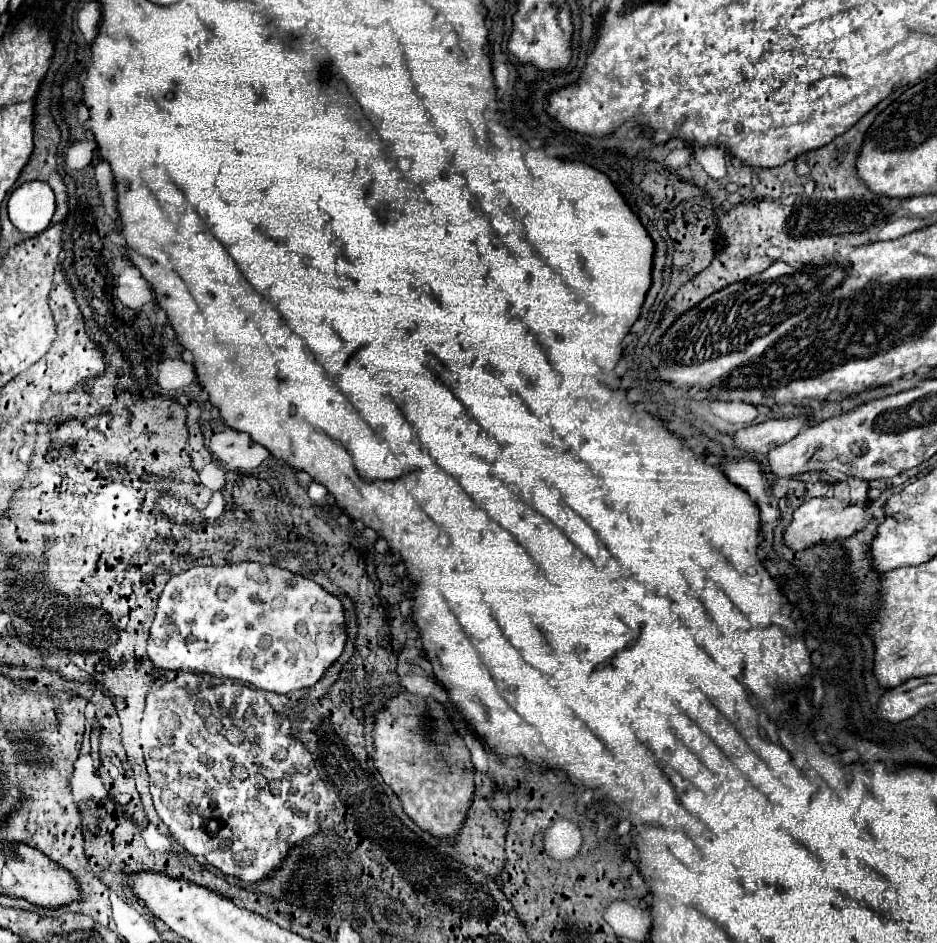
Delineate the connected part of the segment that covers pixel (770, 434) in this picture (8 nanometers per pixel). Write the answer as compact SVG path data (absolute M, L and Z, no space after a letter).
M806 418L766 420L762 424L754 424L754 426L738 430L732 438L738 450L766 454L768 450L792 440L804 424L806 424Z

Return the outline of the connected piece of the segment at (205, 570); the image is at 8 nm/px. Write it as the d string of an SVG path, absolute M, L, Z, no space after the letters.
M240 562L226 566L196 566L172 576L156 608L148 638L148 658L158 670L194 670L214 678L232 678L260 690L288 694L314 686L346 648L342 602L318 586L278 566Z

